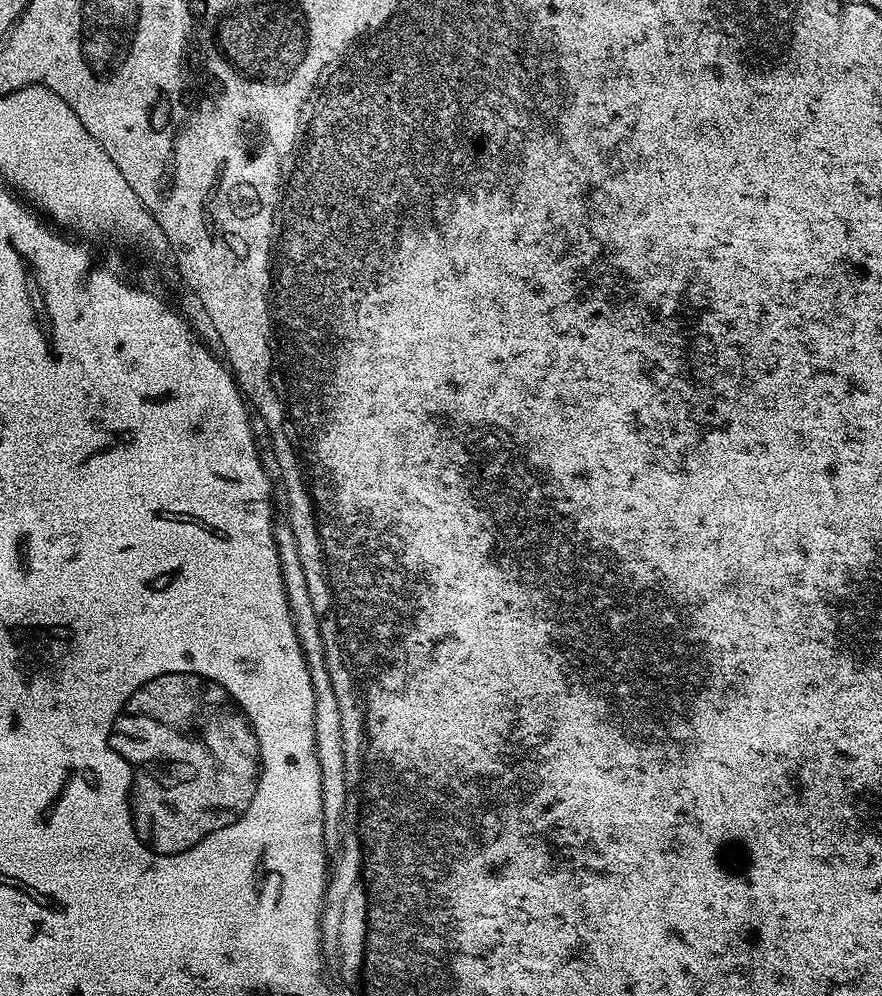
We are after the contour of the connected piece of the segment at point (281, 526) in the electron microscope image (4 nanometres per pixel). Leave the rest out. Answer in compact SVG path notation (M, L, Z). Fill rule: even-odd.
M273 519L274 546L278 546L278 566L282 566L282 586L286 586L286 602L290 606L290 614L294 622L294 634L298 634L298 646L302 646L302 654L306 658L306 670L310 670L310 686L314 686L314 750L318 754L318 774L322 774L322 822L324 823L324 846L329 853L339 853L344 843L344 815L346 814L346 756L342 750L342 714L338 708L340 703L334 695L334 682L330 682L330 670L326 666L326 648L322 642L322 632L318 622L318 614L314 614L314 598L312 582L306 578L306 569L302 566L302 554L298 554L298 538L294 538L294 530L287 519Z

